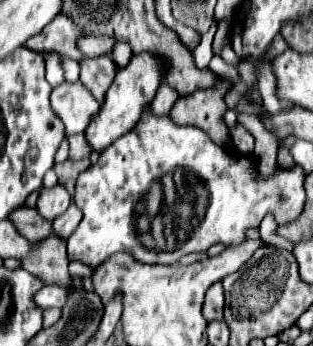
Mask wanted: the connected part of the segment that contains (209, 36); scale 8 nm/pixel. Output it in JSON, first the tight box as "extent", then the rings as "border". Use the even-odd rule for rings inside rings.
{"extent":[192,19,218,69],"border":[[[218,19],[212,21],[212,27],[202,35],[200,45],[198,45],[192,52],[194,55],[194,62],[199,69],[206,68],[213,58],[212,42],[216,27],[218,27]]]}

